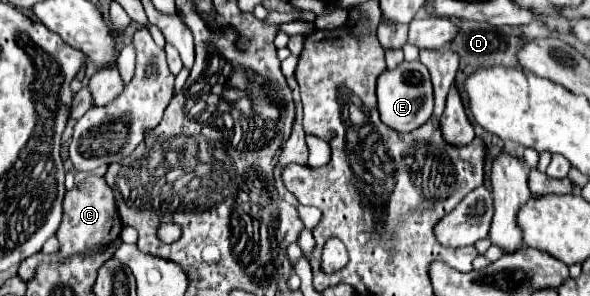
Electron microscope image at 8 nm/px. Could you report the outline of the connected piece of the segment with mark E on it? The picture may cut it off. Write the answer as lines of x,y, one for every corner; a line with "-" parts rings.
404,61
394,71
384,71
378,77
376,85
378,95
378,111
384,125
392,127
398,133
410,133
418,129
422,123
426,123
434,109
434,91
430,83
430,73
420,61

